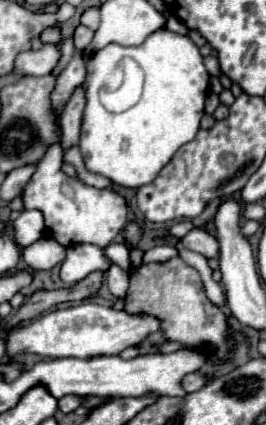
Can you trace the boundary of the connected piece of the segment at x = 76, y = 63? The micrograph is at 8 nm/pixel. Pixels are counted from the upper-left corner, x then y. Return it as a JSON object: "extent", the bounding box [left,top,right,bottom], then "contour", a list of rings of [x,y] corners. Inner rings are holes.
{"extent":[51,50,87,114],"contour":[[[75,50],[73,58],[63,68],[63,72],[59,74],[55,92],[51,94],[51,102],[53,102],[53,108],[57,114],[61,114],[63,106],[67,104],[73,90],[85,82],[85,76],[87,76],[87,60],[83,58],[83,50]]]}

